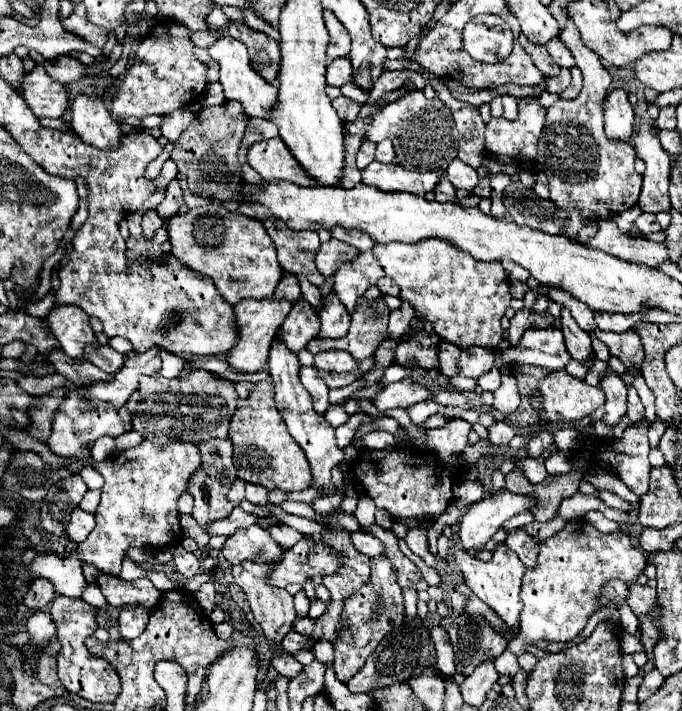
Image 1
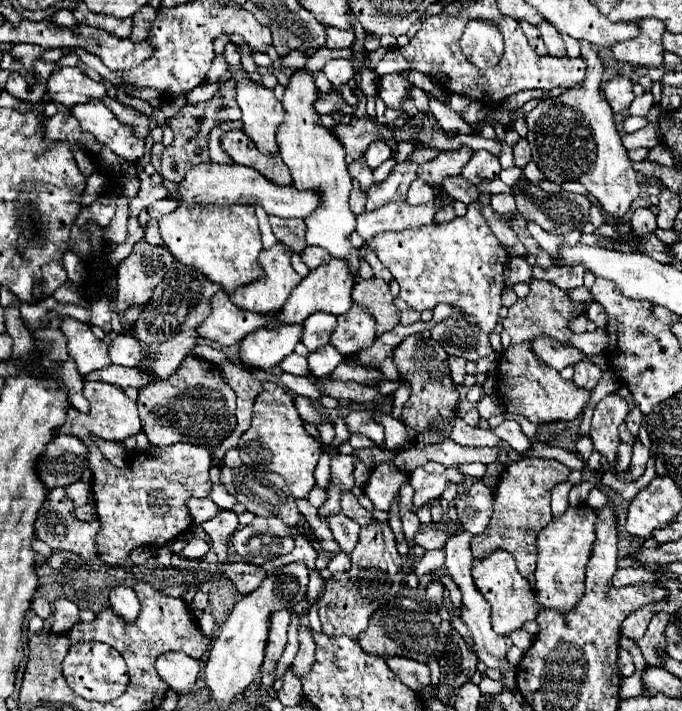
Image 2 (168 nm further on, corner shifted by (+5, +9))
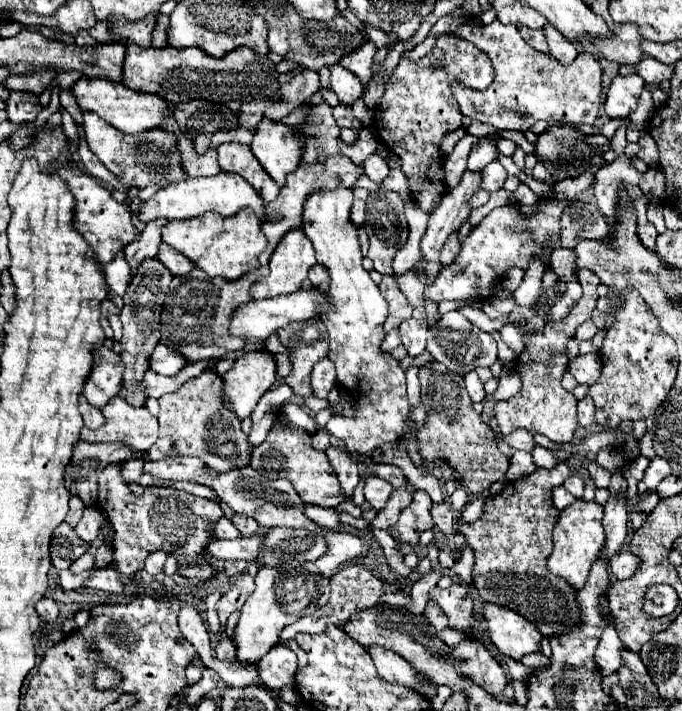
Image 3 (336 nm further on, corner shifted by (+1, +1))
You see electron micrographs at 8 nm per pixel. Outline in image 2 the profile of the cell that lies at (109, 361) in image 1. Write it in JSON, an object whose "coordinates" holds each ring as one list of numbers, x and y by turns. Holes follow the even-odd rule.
{"coordinates":[[118,335,112,341,108,353,110,353,112,363,116,363,116,365,136,367,146,351,140,347,140,343,134,337,130,337,130,335]]}

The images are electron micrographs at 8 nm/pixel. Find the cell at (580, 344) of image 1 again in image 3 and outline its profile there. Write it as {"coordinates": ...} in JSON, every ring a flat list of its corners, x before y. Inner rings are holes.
{"coordinates":[[584,397,578,403,578,423,582,427,590,427,594,423,594,405,592,405,590,397]]}

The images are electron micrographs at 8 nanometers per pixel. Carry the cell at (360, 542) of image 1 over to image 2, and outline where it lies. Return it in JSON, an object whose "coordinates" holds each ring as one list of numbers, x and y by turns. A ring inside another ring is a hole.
{"coordinates":[[338,513,338,515,330,515,330,529,340,549,346,553,352,553,352,549,360,539,360,525,350,517,346,517,344,513]]}

